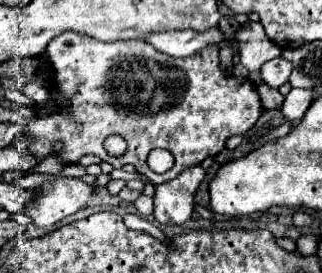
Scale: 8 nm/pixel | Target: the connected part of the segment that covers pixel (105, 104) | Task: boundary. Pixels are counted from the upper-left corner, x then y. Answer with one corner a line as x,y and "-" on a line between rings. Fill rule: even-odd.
63,33
47,45
45,55
55,69
55,87
51,99
57,99
59,95
69,101
69,107
67,111
57,111
47,117
35,117
27,121
25,133
29,133
33,139
29,145
29,153
35,155
37,161
43,161
51,153
57,153
59,147
59,159
65,165
77,163
83,155
97,155
101,157
101,161
107,161
113,167
123,167
131,163
137,167
139,173
147,175
155,185
159,185
175,179
187,167
199,165
203,159
217,155
231,135
243,135
263,113
255,85
245,77
225,75
219,69
219,49
203,49
203,53
197,53
195,57
177,59
159,53
157,49
147,45
147,41
101,43
87,41
87,37
79,37
77,33
-
113,133
121,135
129,145
123,157
111,157
103,147
103,141
-
155,147
167,149
175,157
175,165
167,173
159,175
147,165
147,155

